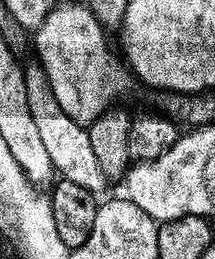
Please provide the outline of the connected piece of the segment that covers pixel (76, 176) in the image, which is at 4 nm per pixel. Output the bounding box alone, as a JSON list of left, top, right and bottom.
[22,64,106,192]

